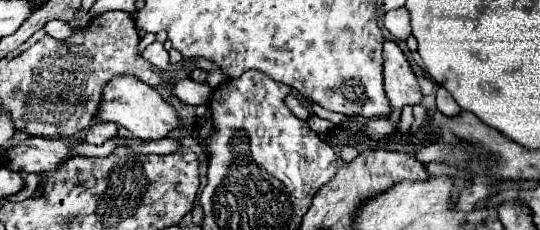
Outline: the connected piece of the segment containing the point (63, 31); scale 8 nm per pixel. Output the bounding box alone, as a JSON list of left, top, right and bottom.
[42,21,84,39]

